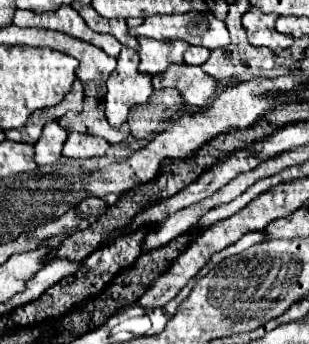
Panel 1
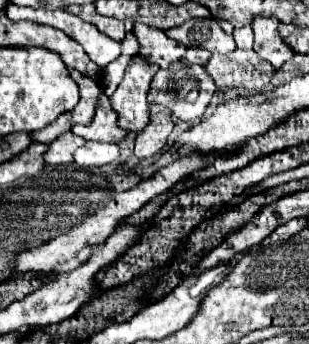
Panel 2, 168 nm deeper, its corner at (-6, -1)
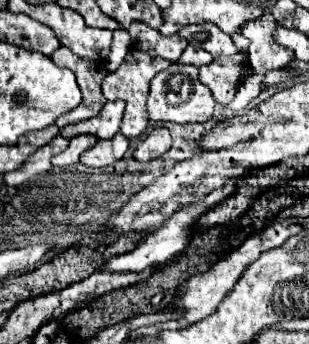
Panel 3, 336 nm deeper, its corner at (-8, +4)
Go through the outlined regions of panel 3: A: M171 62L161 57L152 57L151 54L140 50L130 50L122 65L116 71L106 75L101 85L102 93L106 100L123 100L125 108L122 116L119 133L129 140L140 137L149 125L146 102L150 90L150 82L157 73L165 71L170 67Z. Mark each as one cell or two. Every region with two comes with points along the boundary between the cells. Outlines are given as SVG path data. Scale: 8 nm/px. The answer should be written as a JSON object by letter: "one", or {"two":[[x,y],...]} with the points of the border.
{"A":"one"}

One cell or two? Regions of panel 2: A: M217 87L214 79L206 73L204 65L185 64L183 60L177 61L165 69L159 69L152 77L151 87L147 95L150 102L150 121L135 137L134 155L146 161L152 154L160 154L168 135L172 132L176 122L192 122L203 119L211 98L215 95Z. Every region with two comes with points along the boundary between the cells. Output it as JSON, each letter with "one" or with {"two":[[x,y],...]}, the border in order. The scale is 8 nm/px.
{"A":{"two":[[151,105],[160,104],[168,108],[171,116],[176,121]]}}

